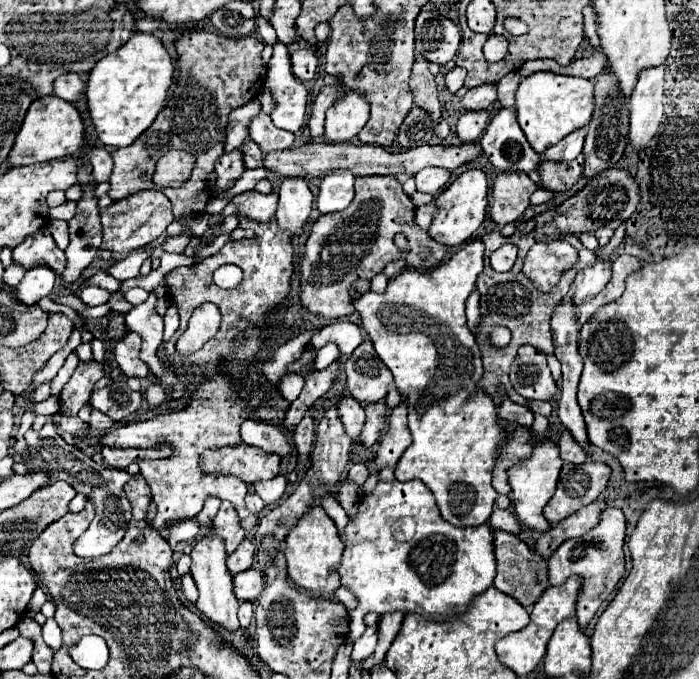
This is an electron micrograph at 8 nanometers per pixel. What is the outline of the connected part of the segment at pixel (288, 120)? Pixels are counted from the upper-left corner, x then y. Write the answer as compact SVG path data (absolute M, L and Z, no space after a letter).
M279 40L273 44L273 56L269 60L265 86L273 94L275 108L269 114L273 124L287 132L297 132L303 126L307 108L307 88L291 72L287 46Z

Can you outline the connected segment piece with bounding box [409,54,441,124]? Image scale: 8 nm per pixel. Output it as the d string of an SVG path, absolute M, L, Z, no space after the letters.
M421 54L415 58L409 86L413 90L415 104L425 108L437 124L439 118L441 118L441 106L439 106L439 100L437 100L437 84L435 84L433 74L429 72L429 62Z

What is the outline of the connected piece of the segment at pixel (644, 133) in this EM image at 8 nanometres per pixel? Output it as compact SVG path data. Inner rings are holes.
M665 64L655 68L643 68L639 80L629 98L631 128L629 140L637 150L641 150L657 132L663 118L663 76Z

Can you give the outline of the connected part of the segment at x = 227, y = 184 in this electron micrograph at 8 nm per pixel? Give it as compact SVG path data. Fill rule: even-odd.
M235 150L231 154L223 154L215 164L215 172L217 172L215 188L217 190L229 190L235 184L235 180L243 174L243 170L245 170L243 154L239 150Z

